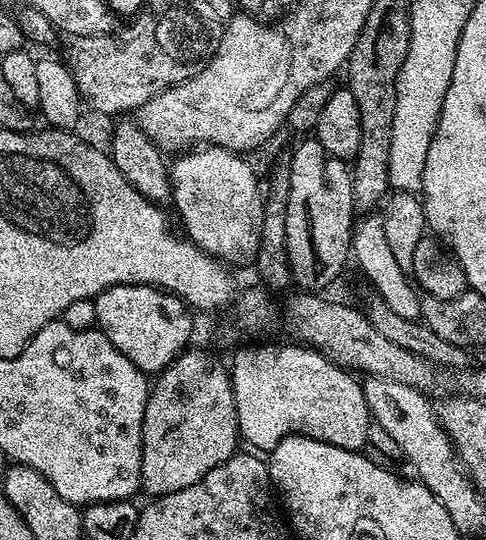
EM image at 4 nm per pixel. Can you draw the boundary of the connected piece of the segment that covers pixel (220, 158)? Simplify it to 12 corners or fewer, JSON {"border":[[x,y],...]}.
{"border":[[210,144],[169,166],[186,237],[228,267],[258,254],[254,168]]}

